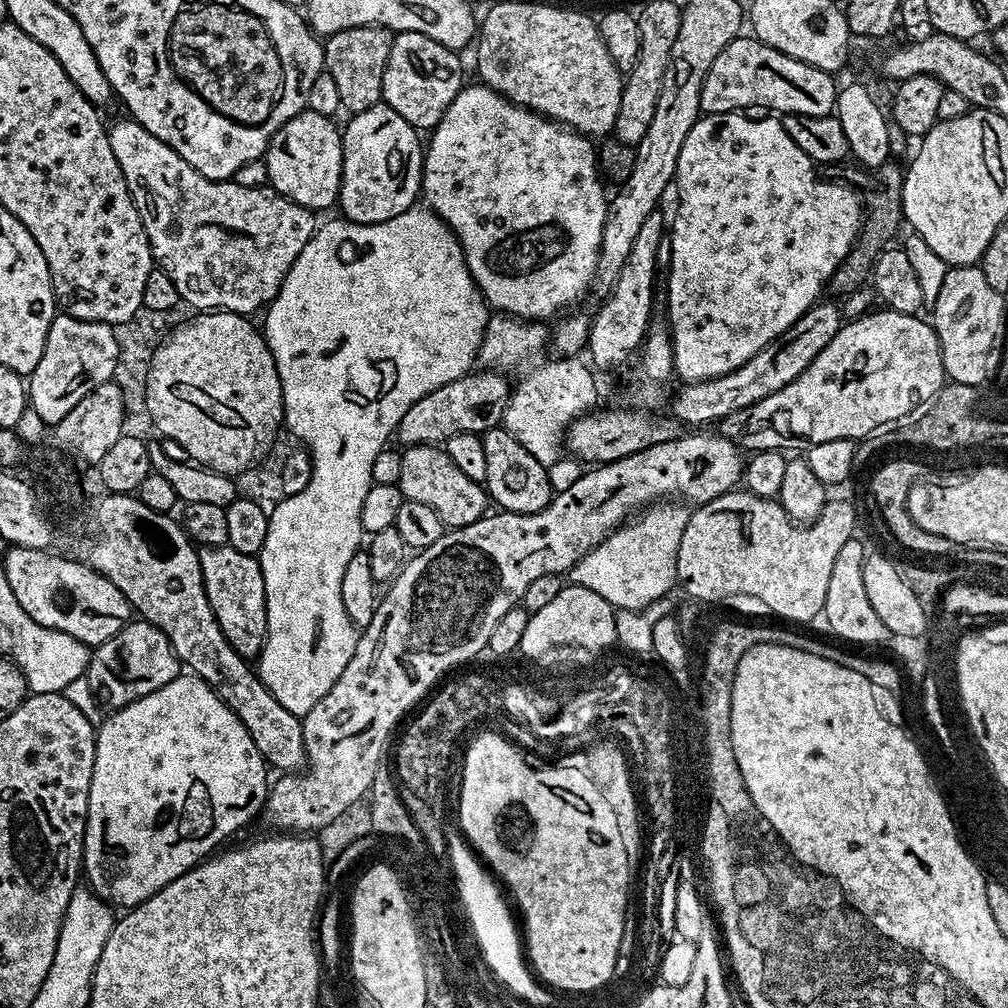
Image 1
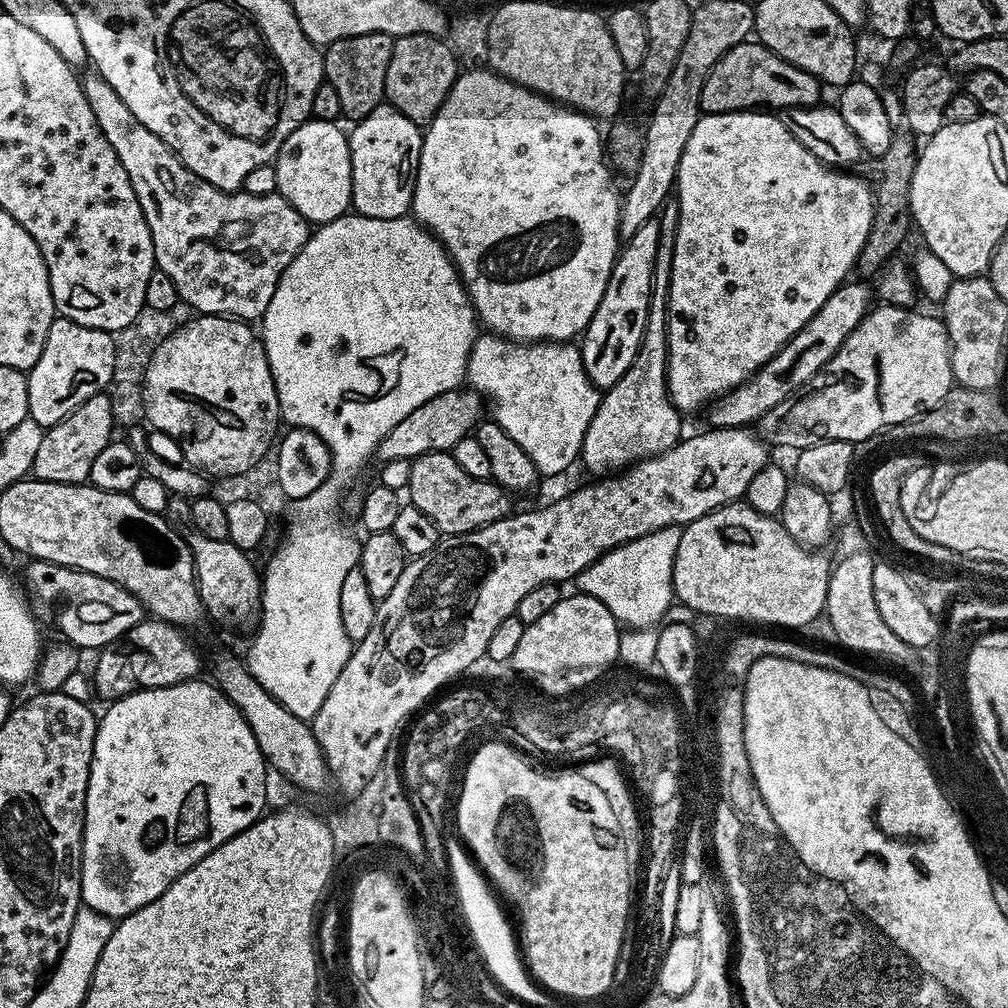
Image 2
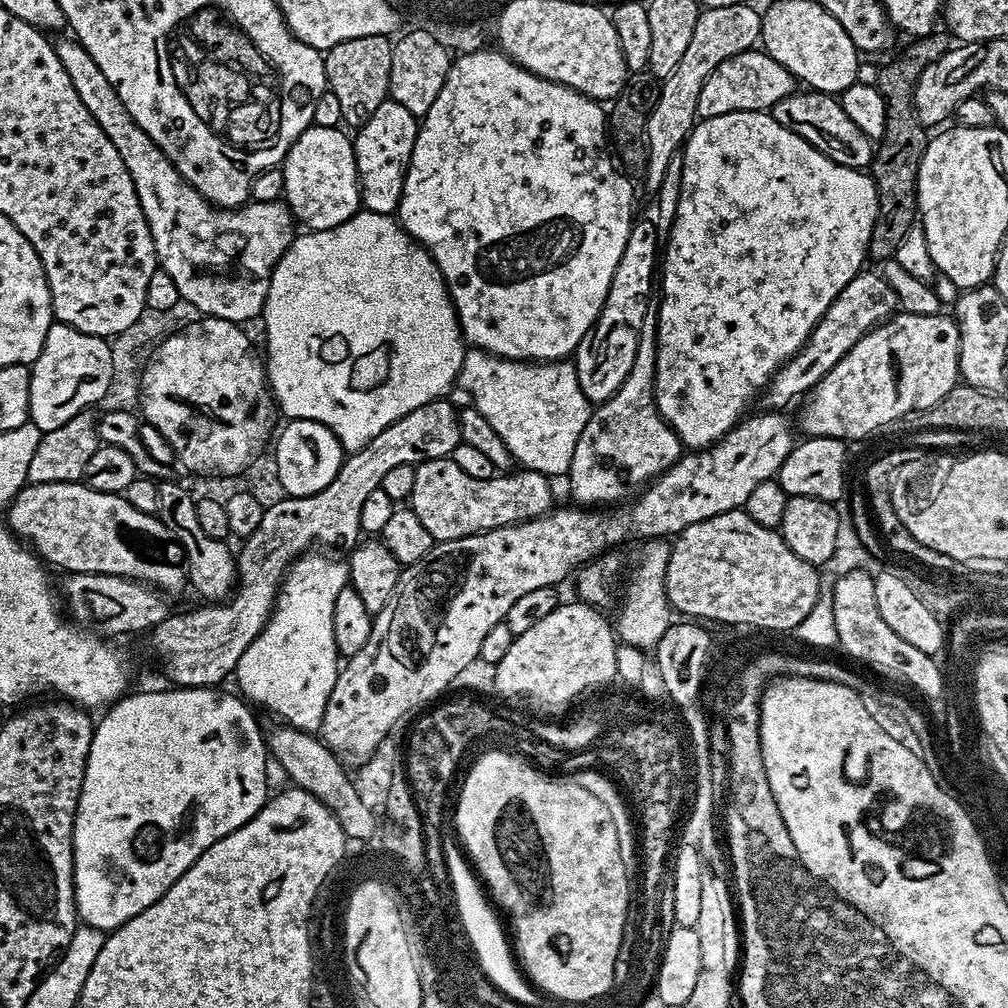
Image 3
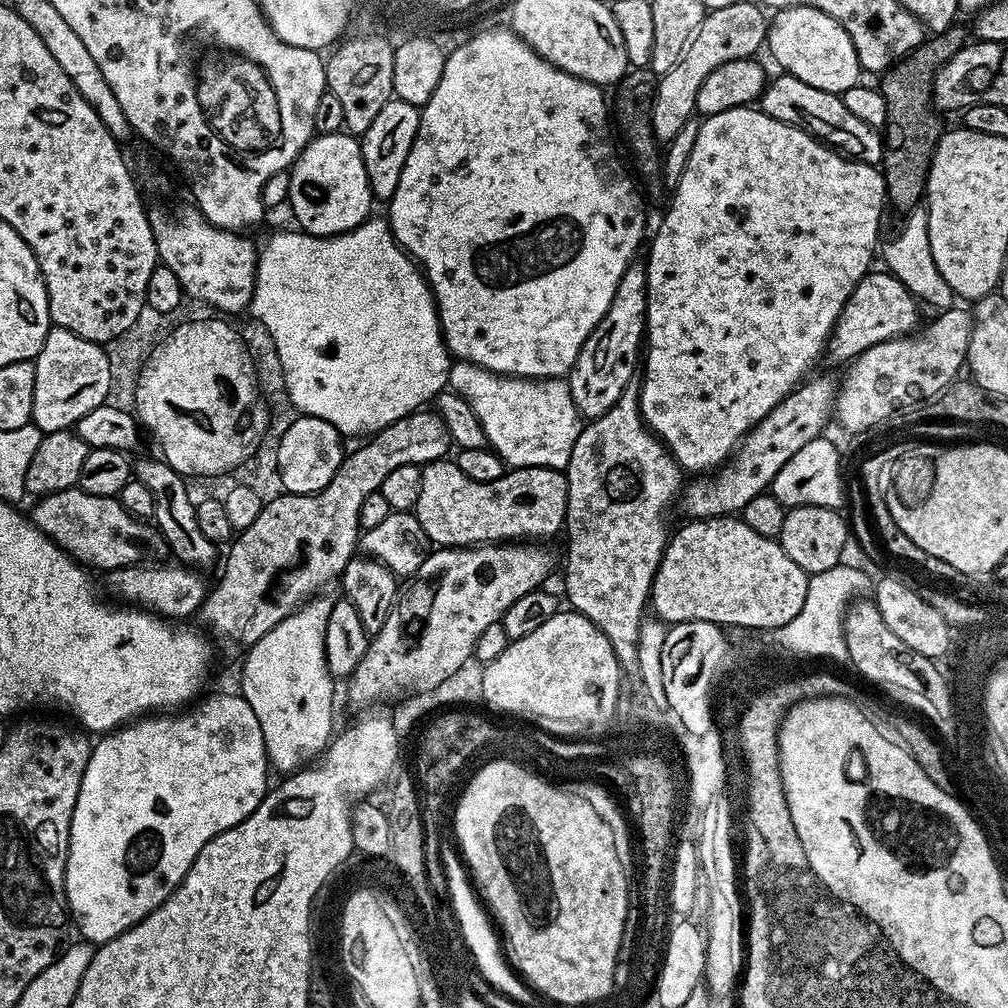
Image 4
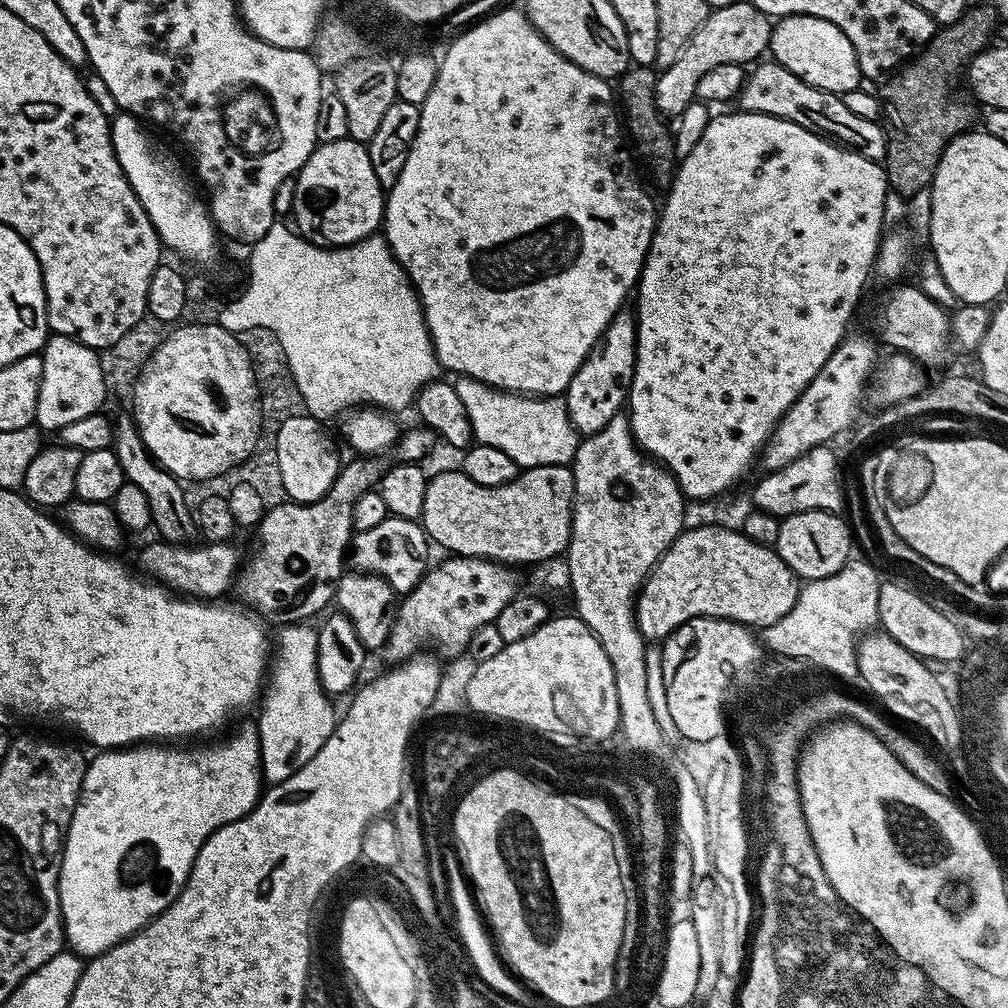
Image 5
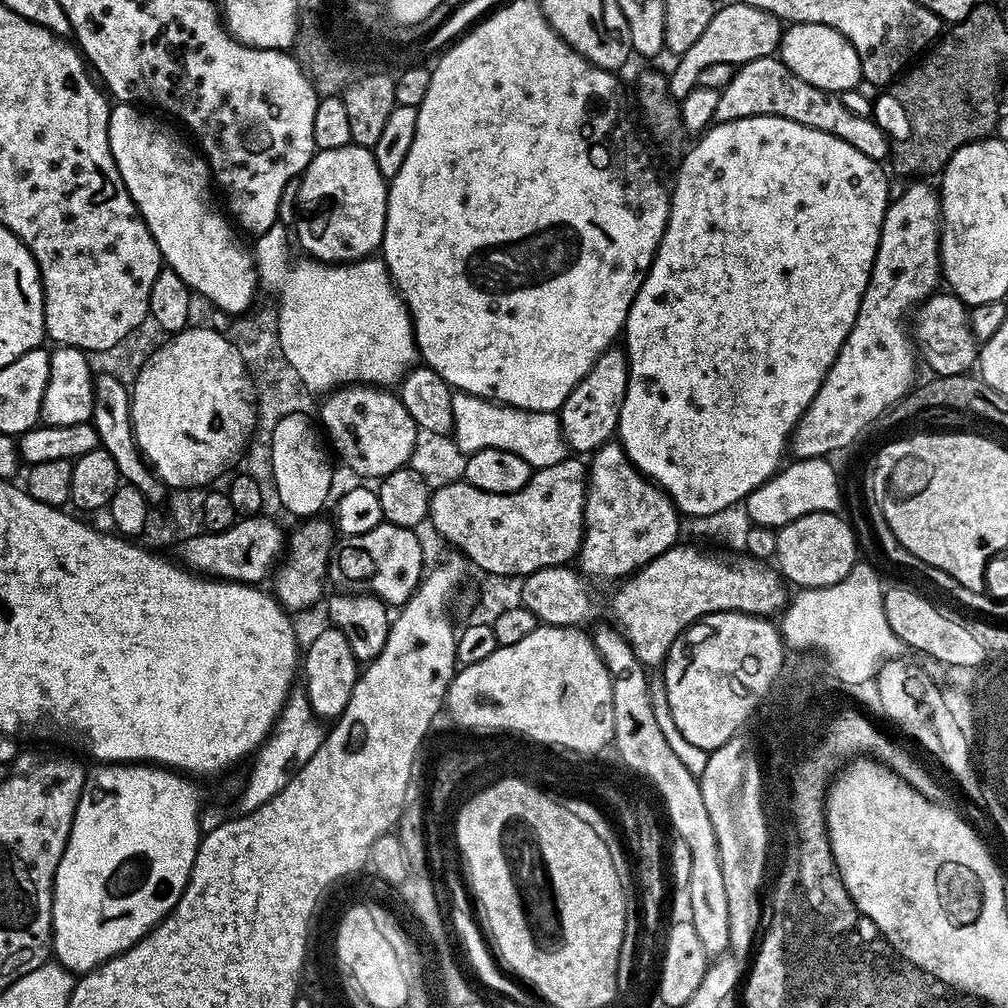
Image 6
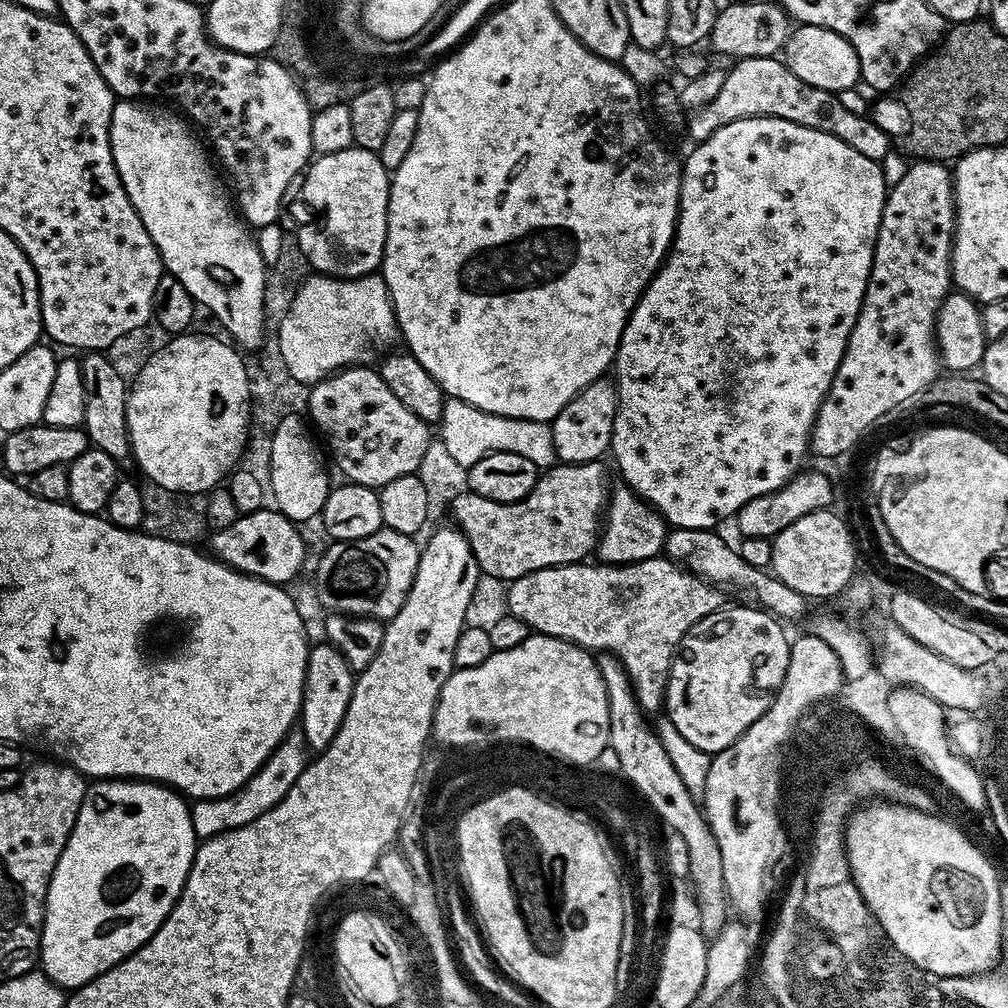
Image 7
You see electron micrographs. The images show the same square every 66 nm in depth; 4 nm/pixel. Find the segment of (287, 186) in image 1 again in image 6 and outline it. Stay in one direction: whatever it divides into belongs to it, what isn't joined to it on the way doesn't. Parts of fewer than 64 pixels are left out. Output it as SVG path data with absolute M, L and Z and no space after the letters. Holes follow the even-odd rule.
M350 143L338 146L338 150L319 150L304 167L300 180L296 204L305 220L300 218L295 221L294 236L295 239L296 236L300 239L301 246L308 251L305 253L311 259L322 260L326 264L347 264L349 260L371 257L375 253L372 251L375 248L377 251L383 245L388 184L386 177L378 170L378 162L374 162L374 154L370 148Z

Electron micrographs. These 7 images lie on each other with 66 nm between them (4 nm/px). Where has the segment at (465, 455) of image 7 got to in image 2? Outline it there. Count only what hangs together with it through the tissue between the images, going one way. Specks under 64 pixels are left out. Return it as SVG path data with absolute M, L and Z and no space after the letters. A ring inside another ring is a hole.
M482 332L471 348L465 379L473 391L479 392L490 404L492 402L495 407L493 420L530 455L539 475L560 474L579 459L585 432L597 413L602 395L585 372L579 347L568 342L515 341L495 333Z

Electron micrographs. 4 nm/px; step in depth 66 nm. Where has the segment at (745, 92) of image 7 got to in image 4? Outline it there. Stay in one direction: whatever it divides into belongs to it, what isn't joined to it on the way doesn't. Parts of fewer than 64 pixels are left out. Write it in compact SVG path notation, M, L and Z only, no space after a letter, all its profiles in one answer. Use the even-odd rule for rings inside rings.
M776 74L764 85L764 92L758 101L758 107L770 118L778 118L778 122L786 122L790 126L809 132L820 143L863 164L879 165L884 159L884 142L881 133L875 128L866 126L857 116L846 110L843 95L818 90L818 86L810 86L810 82L802 82L787 74Z

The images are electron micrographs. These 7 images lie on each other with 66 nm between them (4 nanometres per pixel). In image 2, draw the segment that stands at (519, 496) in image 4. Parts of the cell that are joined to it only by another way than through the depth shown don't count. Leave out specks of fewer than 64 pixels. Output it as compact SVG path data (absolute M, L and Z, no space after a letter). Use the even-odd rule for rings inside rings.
M427 452L417 456L410 466L407 495L412 499L409 500L411 507L422 510L444 536L473 532L513 511L513 497L505 489L495 482L470 478L470 474L454 462L451 452Z

